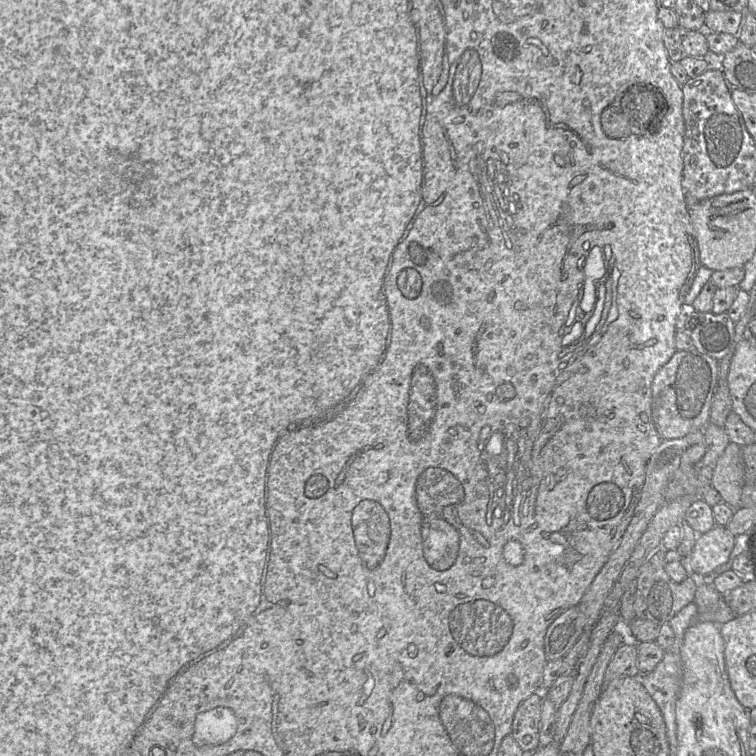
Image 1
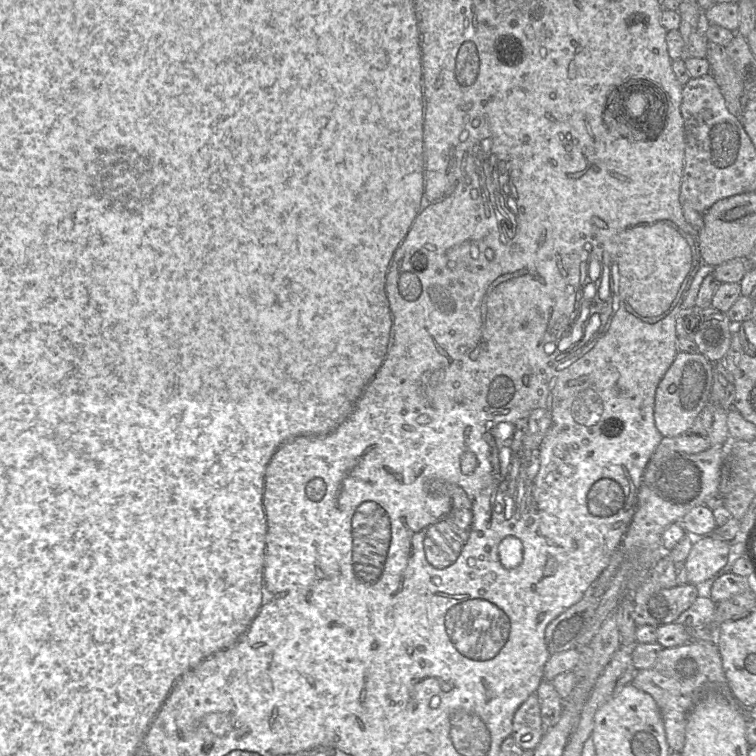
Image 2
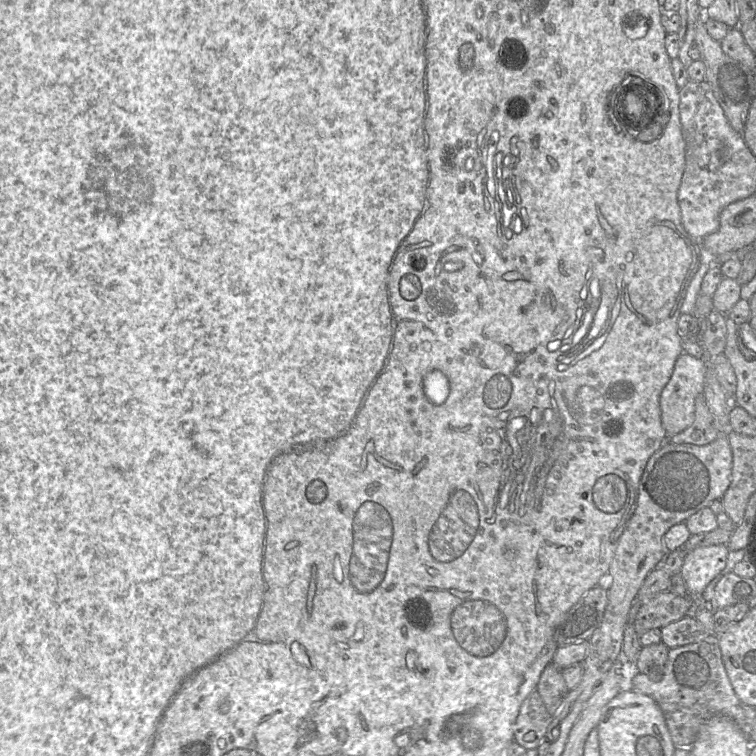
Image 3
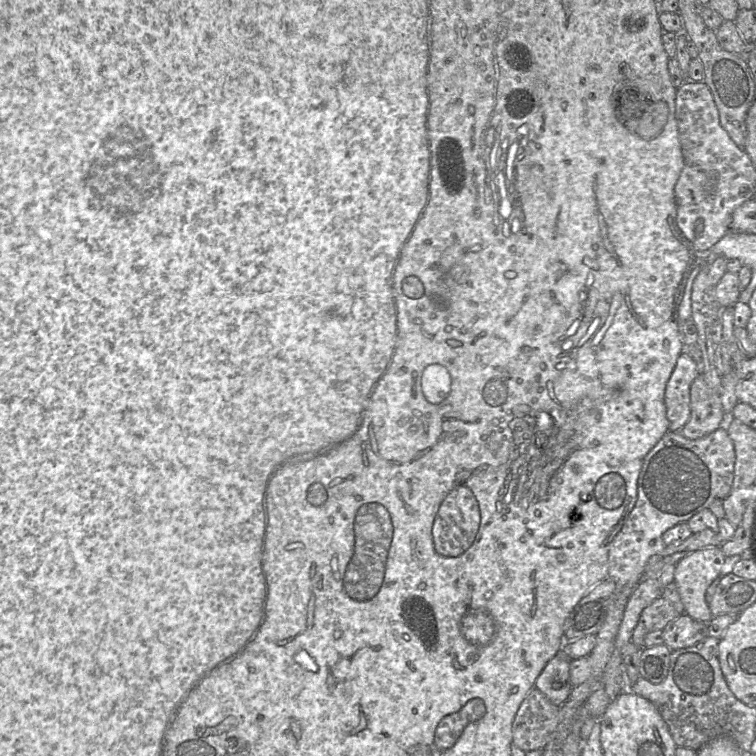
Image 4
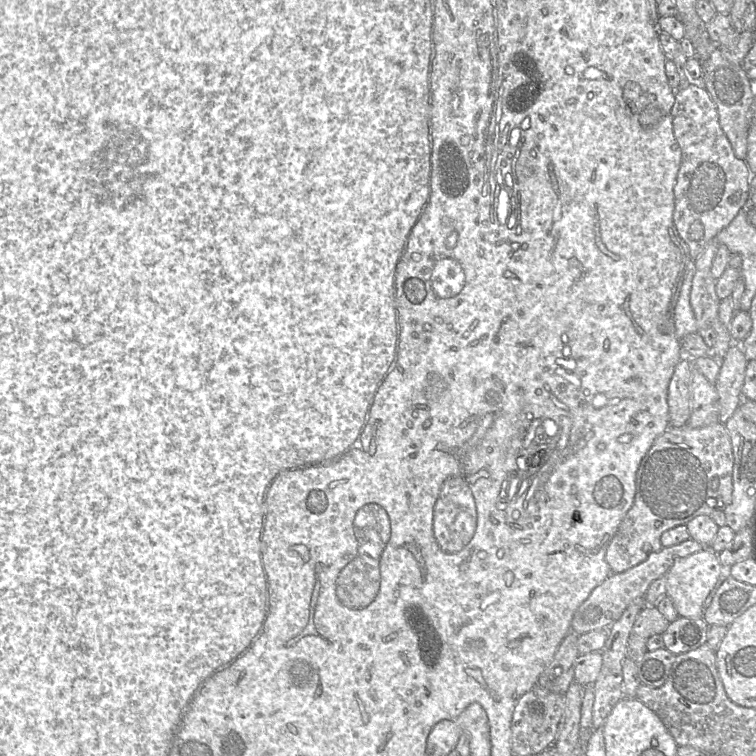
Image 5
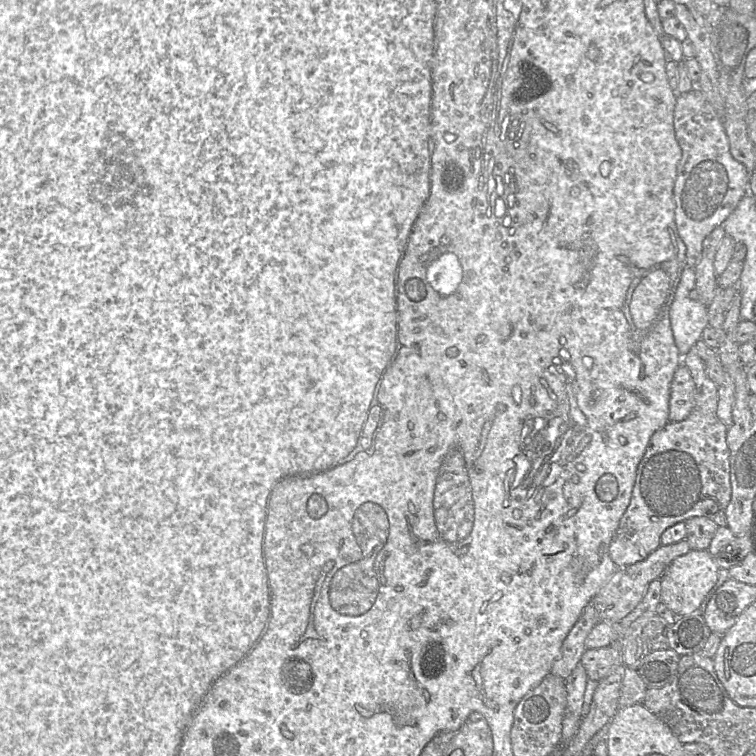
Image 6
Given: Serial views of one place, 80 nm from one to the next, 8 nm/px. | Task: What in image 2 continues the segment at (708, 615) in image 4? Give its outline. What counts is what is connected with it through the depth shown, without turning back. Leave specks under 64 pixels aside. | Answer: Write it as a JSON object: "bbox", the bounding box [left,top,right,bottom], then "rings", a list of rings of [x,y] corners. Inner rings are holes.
{"bbox":[685,535,731,585],"rings":[[[711,535],[695,537],[685,561],[688,582],[697,585],[719,572],[728,562],[730,546],[731,542]]]}

